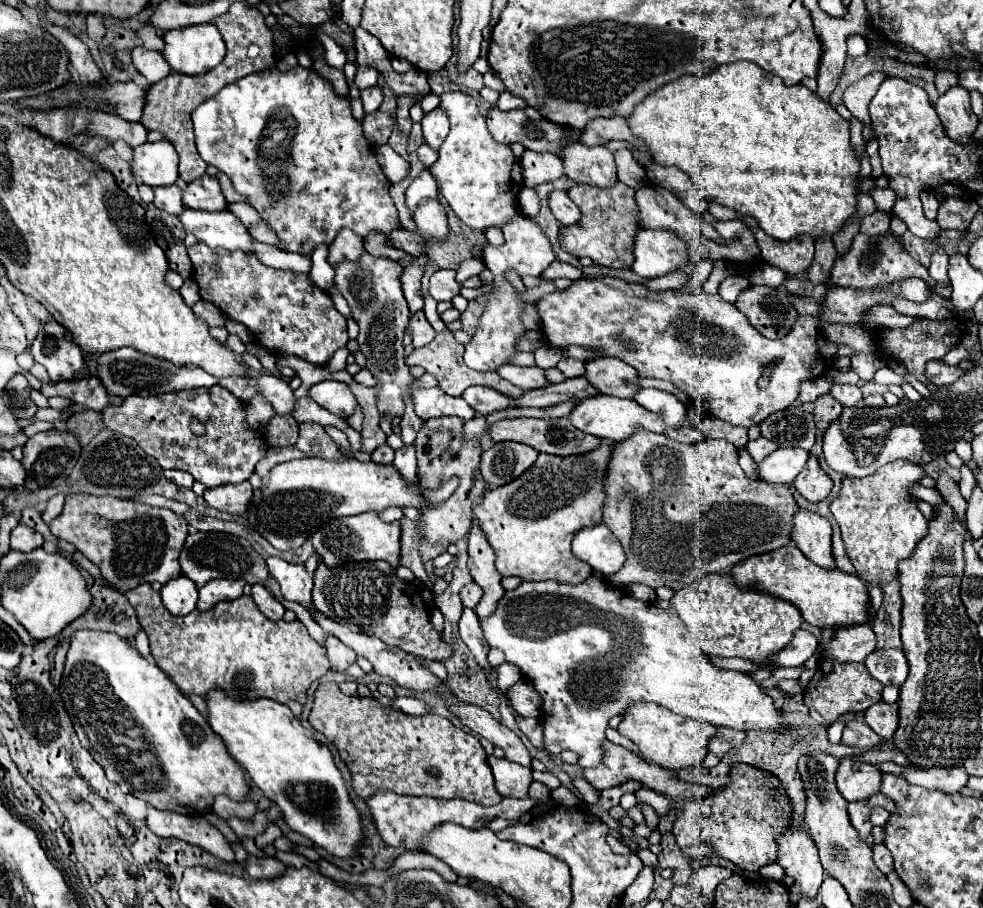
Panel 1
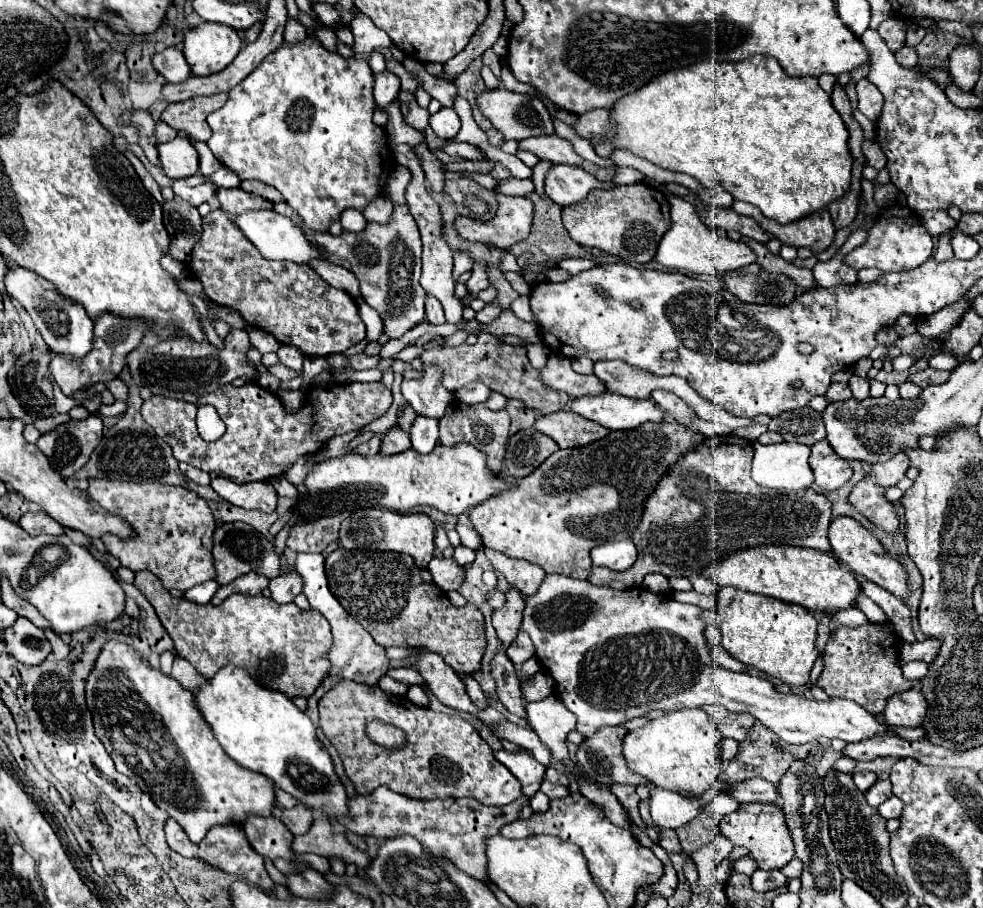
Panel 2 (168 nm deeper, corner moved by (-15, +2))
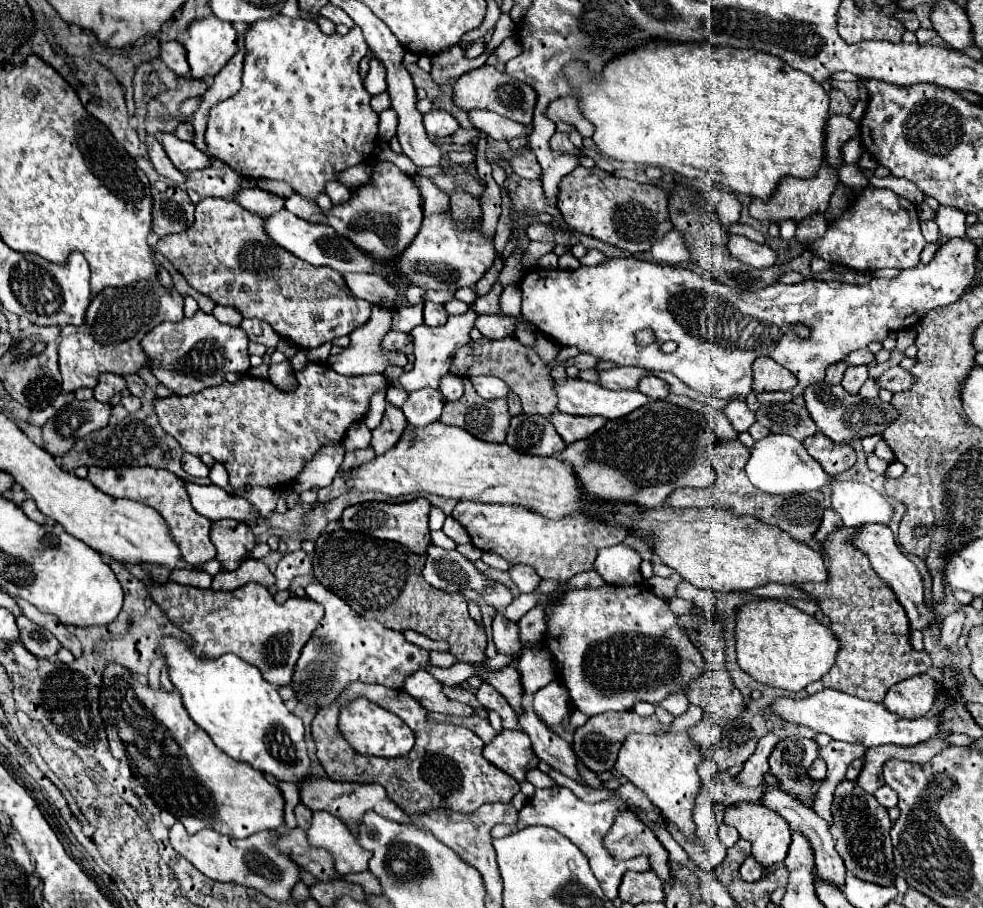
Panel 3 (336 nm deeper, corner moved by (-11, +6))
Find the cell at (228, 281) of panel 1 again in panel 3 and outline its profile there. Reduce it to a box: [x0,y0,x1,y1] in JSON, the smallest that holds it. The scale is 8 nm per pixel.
[157,198,373,348]

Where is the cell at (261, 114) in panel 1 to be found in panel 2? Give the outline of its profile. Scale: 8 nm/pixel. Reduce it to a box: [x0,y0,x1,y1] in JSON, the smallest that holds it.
[207,12,397,232]

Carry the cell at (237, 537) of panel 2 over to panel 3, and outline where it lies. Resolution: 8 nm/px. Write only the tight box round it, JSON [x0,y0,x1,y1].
[211,520,255,570]

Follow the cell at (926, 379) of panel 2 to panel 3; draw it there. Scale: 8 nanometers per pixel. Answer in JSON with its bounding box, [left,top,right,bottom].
[877,366,915,392]

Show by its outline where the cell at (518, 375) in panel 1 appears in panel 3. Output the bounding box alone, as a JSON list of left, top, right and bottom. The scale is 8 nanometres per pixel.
[599,366,649,390]

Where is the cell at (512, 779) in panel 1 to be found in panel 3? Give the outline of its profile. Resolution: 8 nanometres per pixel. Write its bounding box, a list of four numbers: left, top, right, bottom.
[483,730,539,782]

